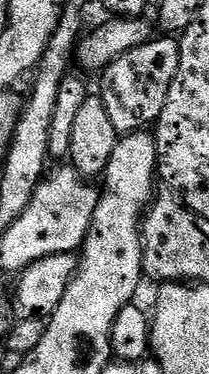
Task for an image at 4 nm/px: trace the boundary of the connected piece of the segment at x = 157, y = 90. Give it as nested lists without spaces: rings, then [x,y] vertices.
[[[155,37],[140,48],[132,48],[132,52],[124,52],[106,69],[101,71],[102,91],[100,97],[104,108],[108,108],[108,117],[112,120],[112,128],[120,136],[136,134],[153,127],[158,121],[160,112],[164,112],[164,100],[168,100],[168,88],[172,88],[172,80],[176,80],[176,72],[180,68],[180,48],[173,37]]]

